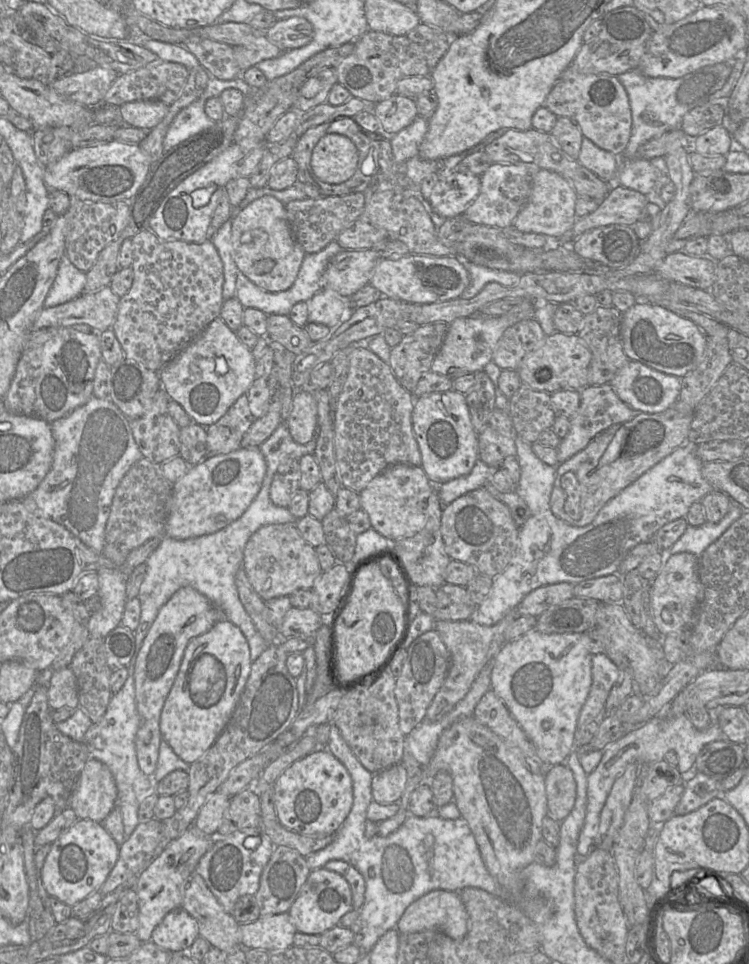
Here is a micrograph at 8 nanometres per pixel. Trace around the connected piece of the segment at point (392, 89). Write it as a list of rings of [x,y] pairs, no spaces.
[[[420,23],[402,36],[368,30],[354,42],[353,52],[336,67],[338,83],[343,85],[351,96],[377,104],[396,94],[398,81],[410,76],[431,76],[438,62],[450,47],[448,34]]]

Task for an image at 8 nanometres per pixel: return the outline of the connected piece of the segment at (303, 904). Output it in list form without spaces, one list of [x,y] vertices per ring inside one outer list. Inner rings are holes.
[[[322,867],[310,872],[288,914],[297,932],[321,935],[339,925],[340,919],[351,910],[352,892],[347,880],[342,875]]]

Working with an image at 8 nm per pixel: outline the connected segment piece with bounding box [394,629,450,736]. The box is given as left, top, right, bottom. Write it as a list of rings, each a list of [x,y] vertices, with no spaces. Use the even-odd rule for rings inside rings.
[[[432,629],[417,637],[407,648],[402,672],[397,677],[395,698],[398,705],[399,727],[406,736],[426,717],[426,711],[442,686],[450,666],[450,653],[439,633]]]

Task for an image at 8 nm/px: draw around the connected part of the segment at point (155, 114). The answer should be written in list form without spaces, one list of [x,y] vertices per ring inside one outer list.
[[[138,100],[121,105],[120,112],[126,125],[151,130],[163,120],[168,108],[159,100]]]

